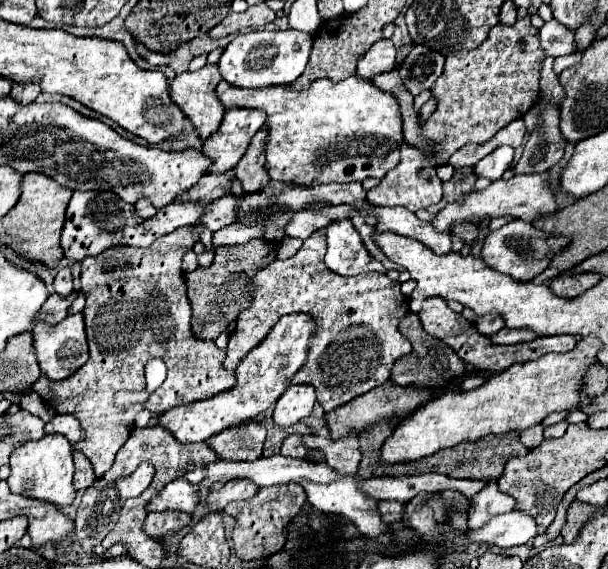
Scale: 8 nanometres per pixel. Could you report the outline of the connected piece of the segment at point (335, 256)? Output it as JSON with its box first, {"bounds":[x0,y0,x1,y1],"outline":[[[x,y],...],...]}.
{"bounds":[324,220,386,276],"outline":[[[350,220],[328,226],[326,238],[328,238],[328,252],[324,262],[332,272],[340,276],[356,276],[370,270],[386,272],[386,268],[376,258],[370,256]]]}

